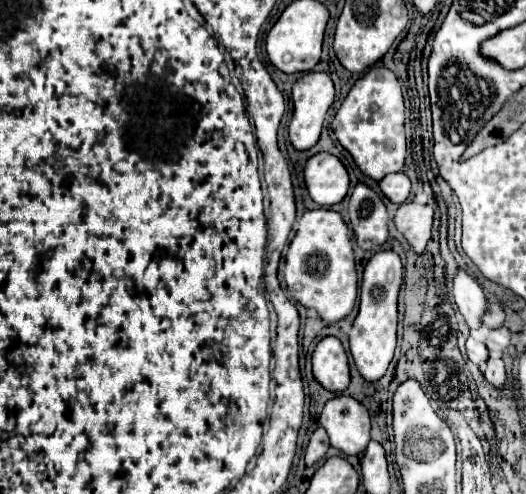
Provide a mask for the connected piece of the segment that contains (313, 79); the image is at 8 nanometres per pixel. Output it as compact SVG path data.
M306 73L292 87L294 113L288 139L298 151L316 145L328 107L334 101L334 83L326 73Z

